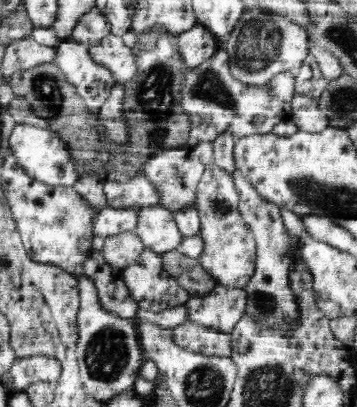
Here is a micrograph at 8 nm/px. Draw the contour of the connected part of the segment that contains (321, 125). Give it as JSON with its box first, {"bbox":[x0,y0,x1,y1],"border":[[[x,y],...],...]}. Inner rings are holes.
{"bbox":[292,95,330,133],"border":[[[295,95],[292,120],[298,131],[321,133],[330,126],[329,118],[315,100]]]}

